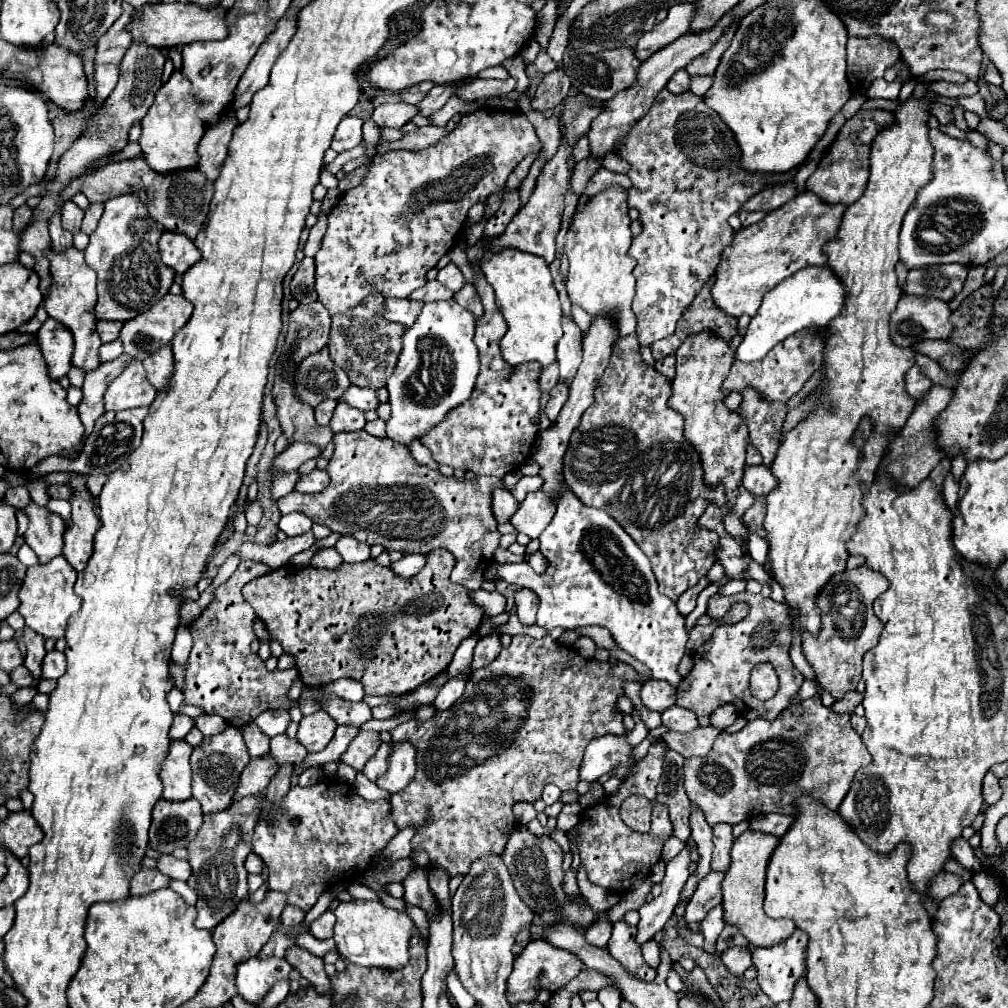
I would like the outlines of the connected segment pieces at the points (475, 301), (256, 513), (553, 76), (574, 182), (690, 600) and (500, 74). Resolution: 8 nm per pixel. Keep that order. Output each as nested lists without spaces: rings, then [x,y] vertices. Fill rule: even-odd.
[[[464,284],[462,290],[458,290],[458,292],[454,294],[454,300],[456,300],[460,306],[464,306],[466,310],[470,310],[476,318],[482,316],[482,302],[480,302],[480,296],[478,296],[474,284]]]
[[[255,500],[246,505],[245,517],[249,525],[257,526],[263,516],[260,502]]]
[[[556,68],[554,72],[550,72],[542,78],[530,106],[534,112],[554,110],[566,98],[568,90],[570,90],[570,78],[564,74],[564,70]]]
[[[591,156],[577,162],[574,167],[574,174],[571,180],[571,187],[574,193],[582,195],[589,179],[595,174],[601,164]]]
[[[702,578],[696,586],[692,586],[692,588],[688,588],[680,598],[678,598],[678,610],[680,610],[680,614],[682,616],[688,616],[692,610],[694,610],[694,606],[696,606],[696,598],[698,598],[698,594],[704,590],[708,586],[708,580],[706,578]]]
[[[502,65],[487,68],[479,73],[479,78],[483,79],[506,79],[509,77],[509,73]]]

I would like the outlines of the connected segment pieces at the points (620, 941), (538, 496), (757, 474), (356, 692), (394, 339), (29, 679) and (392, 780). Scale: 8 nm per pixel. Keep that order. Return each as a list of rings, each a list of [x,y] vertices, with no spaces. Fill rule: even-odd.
[[[622,920],[614,924],[612,928],[612,936],[608,940],[608,952],[612,958],[616,958],[634,978],[642,980],[642,982],[654,982],[656,978],[656,970],[650,968],[644,960],[642,960],[642,952],[640,946],[634,944],[634,926],[626,926]]]
[[[536,490],[524,498],[520,508],[510,518],[510,524],[516,528],[518,534],[522,532],[528,534],[530,538],[538,538],[542,530],[550,524],[554,512],[556,512],[554,500],[548,494]]]
[[[760,464],[760,466],[746,466],[744,468],[742,486],[748,492],[752,492],[754,496],[760,496],[760,494],[766,496],[770,492],[770,488],[774,488],[774,484],[778,484],[778,480],[774,480],[768,466]]]
[[[338,678],[330,684],[326,684],[322,690],[326,692],[326,696],[338,696],[348,702],[360,702],[364,698],[362,684],[356,680],[350,680],[350,678]]]
[[[368,296],[366,300],[362,300],[362,304],[358,304],[358,308],[334,316],[328,340],[330,358],[334,360],[334,364],[338,364],[338,368],[342,368],[350,376],[352,384],[366,386],[372,390],[382,388],[386,384],[400,352],[400,336],[406,330],[402,328],[402,324],[382,320],[382,300],[382,296]]]
[[[18,666],[18,668],[10,674],[10,678],[12,678],[12,682],[18,684],[20,688],[22,688],[22,686],[34,686],[34,684],[36,684],[36,678],[30,674],[30,670],[28,670],[26,666]]]
[[[398,744],[392,746],[392,756],[390,756],[390,768],[388,772],[376,780],[376,786],[394,794],[400,792],[410,784],[416,772],[416,750],[410,744]]]

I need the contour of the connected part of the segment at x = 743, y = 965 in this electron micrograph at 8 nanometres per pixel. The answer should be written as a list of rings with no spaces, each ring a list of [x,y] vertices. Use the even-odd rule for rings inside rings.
[[[734,946],[734,948],[728,948],[722,956],[722,962],[724,966],[734,974],[734,976],[742,976],[746,968],[750,968],[750,950],[748,948],[740,948],[740,946]]]

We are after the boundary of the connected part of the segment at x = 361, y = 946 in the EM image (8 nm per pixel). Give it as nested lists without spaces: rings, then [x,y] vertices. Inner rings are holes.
[[[340,902],[334,910],[336,924],[334,924],[334,940],[338,952],[358,966],[376,966],[384,970],[400,970],[408,964],[410,954],[410,938],[414,930],[414,922],[406,912],[398,912],[392,908],[382,906],[382,902]]]

